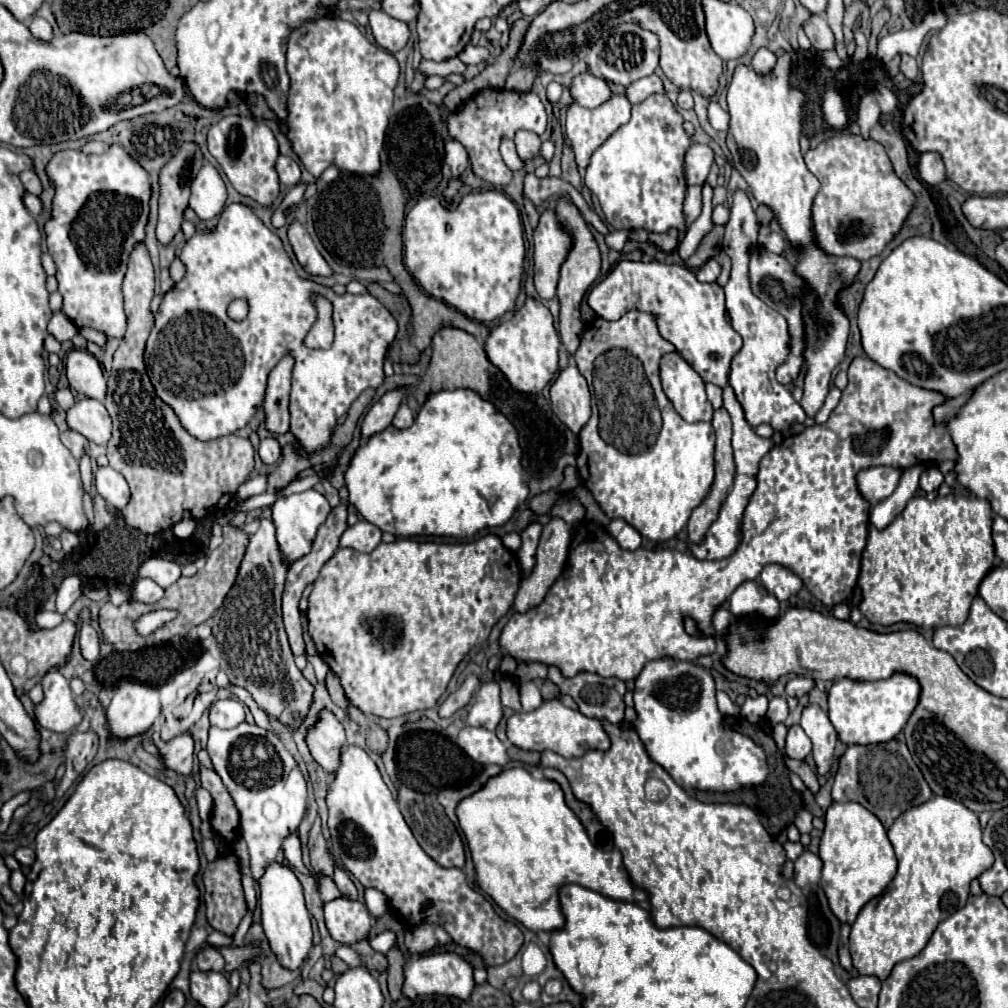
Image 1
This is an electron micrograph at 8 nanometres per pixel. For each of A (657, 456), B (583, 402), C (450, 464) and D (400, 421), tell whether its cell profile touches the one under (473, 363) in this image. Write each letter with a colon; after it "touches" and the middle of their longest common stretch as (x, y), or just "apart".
A: touches (578, 445)
B: touches (560, 419)
C: touches (495, 407)
D: touches (410, 407)

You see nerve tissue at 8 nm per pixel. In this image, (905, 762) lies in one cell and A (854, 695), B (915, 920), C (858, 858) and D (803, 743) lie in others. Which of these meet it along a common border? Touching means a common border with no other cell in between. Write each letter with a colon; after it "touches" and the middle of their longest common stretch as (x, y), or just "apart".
A: touches (874, 743)
B: touches (908, 809)
C: touches (865, 809)
D: apart

